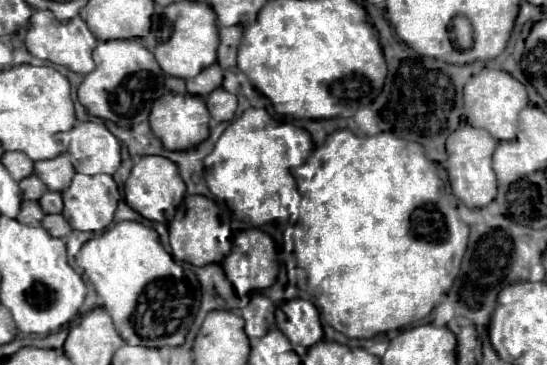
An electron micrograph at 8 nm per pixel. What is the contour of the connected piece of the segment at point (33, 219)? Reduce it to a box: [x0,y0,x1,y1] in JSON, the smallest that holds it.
[16,201,44,225]

